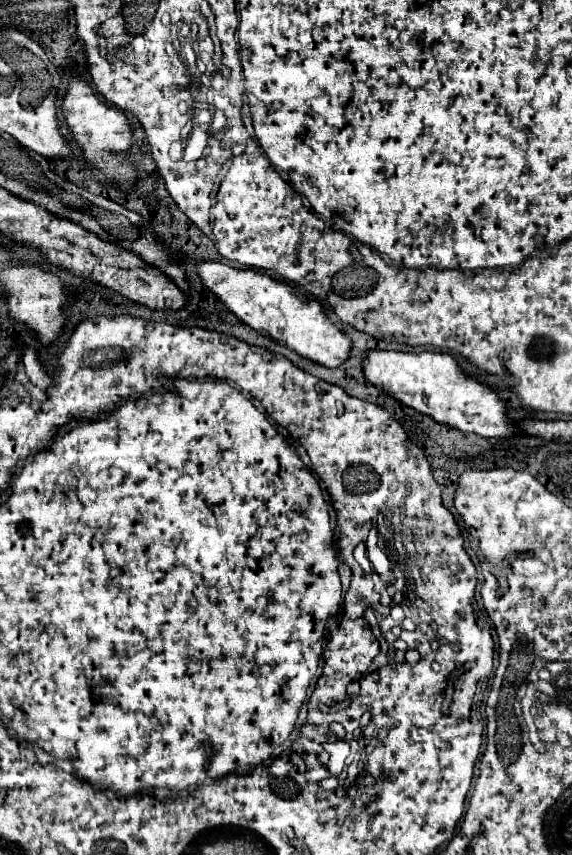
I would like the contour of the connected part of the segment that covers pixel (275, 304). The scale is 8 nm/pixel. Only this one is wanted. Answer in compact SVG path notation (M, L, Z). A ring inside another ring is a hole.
M197 261L197 275L207 287L239 321L247 327L269 335L279 341L283 347L293 349L295 353L321 363L325 367L339 367L351 349L351 341L343 335L325 315L319 301L307 301L305 295L289 283L277 283L265 273L255 269L235 269L219 261Z

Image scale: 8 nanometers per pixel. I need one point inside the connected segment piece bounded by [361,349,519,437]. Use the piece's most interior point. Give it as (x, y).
(431, 383)

